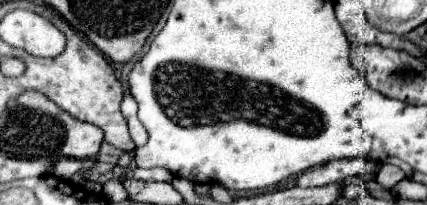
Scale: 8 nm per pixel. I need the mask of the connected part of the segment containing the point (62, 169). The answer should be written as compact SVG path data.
M60 158L55 164L54 176L69 180L75 173L93 167L95 162L90 159L80 160L75 158Z

